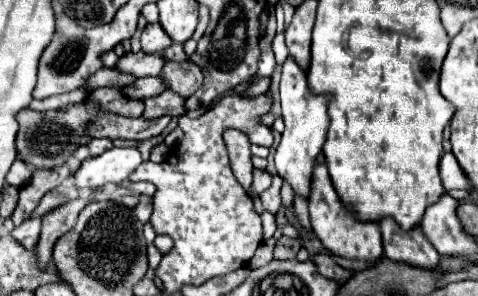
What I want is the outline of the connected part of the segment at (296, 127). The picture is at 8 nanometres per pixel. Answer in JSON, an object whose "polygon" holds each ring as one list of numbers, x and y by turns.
{"polygon":[[288,58,282,68,280,100,282,100,282,118,284,118,286,130,282,134,280,146,276,148,276,156,274,156,276,158,276,172,280,178,284,178,292,186,296,196,308,198,316,156,320,154,322,144,326,140,328,98,312,94,306,84,306,72,292,58]]}

